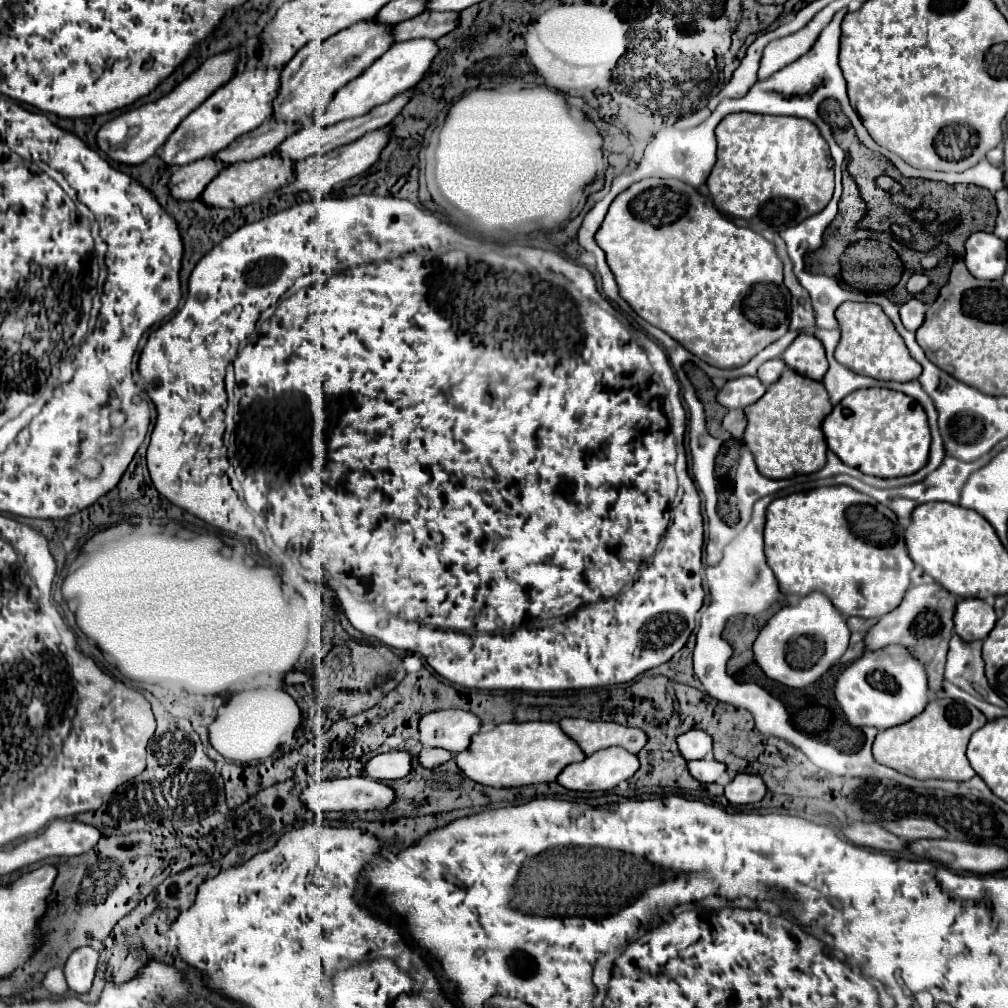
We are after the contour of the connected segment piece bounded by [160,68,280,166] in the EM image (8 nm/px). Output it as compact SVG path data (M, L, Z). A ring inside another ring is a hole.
M244 70L234 74L226 84L222 84L204 104L200 104L192 114L188 114L180 126L170 134L166 140L160 158L166 166L184 166L206 156L216 154L220 148L226 148L236 136L242 136L270 118L272 102L278 88L280 72L266 72L266 70ZM216 122L216 126L212 126Z

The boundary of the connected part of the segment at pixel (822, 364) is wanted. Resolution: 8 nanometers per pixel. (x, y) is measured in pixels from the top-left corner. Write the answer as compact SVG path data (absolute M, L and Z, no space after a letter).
M800 332L798 338L784 350L784 362L794 370L812 380L822 380L828 370L824 346L814 334Z

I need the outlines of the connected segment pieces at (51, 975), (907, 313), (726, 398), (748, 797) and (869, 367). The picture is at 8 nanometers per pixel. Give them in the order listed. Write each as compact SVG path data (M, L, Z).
M54 968L54 970L50 970L50 972L46 974L46 978L42 980L42 984L44 984L44 988L46 988L50 994L54 994L54 996L64 996L66 990L68 990L62 968Z
M912 298L900 306L900 320L908 330L916 332L924 322L924 312L926 312L926 304Z
M740 376L728 380L718 392L718 402L726 408L746 408L752 402L760 400L766 392L766 386L756 376Z
M738 774L730 784L726 784L726 800L730 804L754 804L766 794L766 786L756 774Z
M844 302L836 310L836 320L840 324L840 344L836 346L834 358L856 374L872 376L876 380L896 380L908 382L920 376L922 366L910 356L902 336L896 332L894 324L888 320L878 304Z

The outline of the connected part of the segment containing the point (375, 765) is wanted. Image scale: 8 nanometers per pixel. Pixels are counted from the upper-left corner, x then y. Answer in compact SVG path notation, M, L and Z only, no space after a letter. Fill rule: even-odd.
M386 752L370 758L362 766L362 776L372 780L396 780L410 772L412 756L408 752Z

